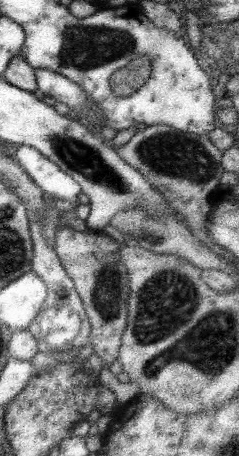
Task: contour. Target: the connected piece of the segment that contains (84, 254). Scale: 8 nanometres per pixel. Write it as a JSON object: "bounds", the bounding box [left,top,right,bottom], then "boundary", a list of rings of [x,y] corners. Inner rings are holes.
{"bounds":[52,225,129,368],"boundary":[[[63,225],[54,234],[52,249],[66,275],[72,280],[74,289],[82,302],[90,323],[88,340],[92,352],[102,360],[102,368],[108,368],[116,359],[120,338],[127,323],[127,299],[129,294],[126,268],[119,258],[119,247],[111,239],[101,236],[101,232],[84,233]]]}

